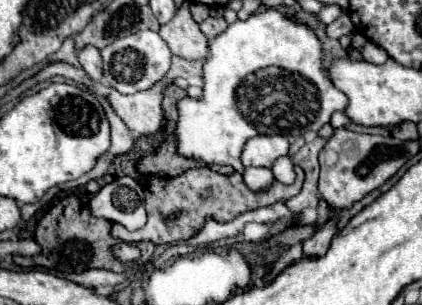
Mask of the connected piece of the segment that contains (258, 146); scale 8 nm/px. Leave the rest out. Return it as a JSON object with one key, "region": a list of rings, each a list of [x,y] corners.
{"region":[[[256,136],[246,142],[242,150],[242,164],[270,168],[276,158],[286,154],[288,154],[286,136]]]}

